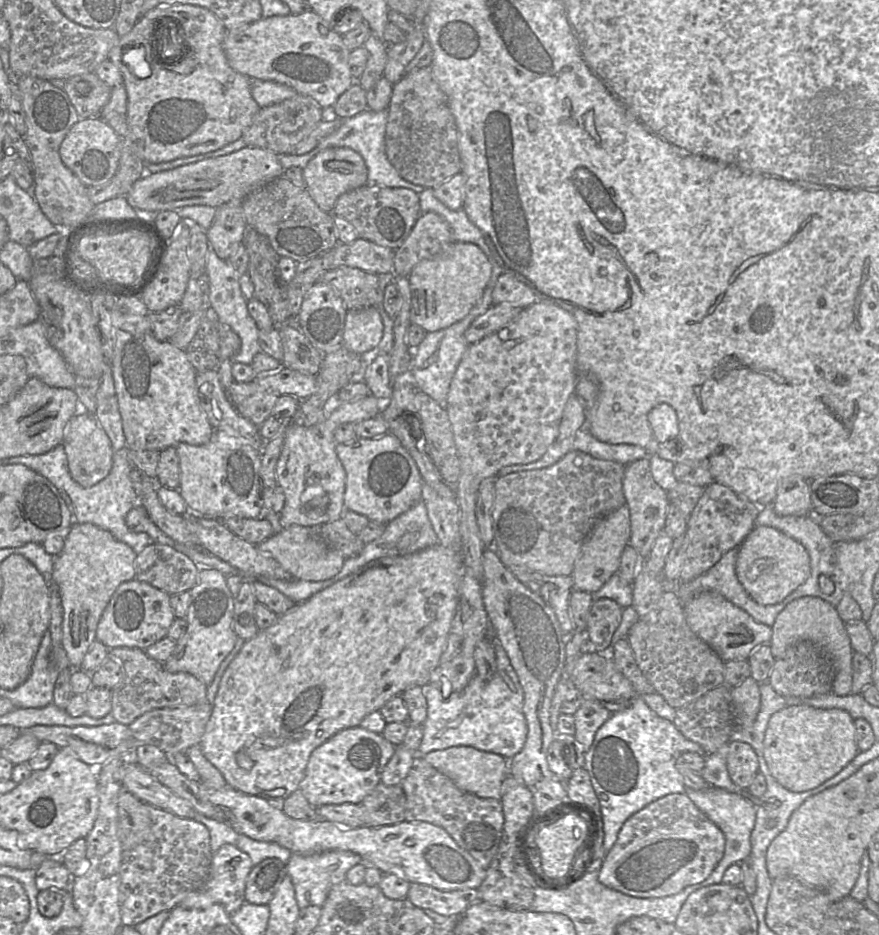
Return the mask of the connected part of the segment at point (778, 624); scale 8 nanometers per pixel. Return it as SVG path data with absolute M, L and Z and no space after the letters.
M804 596L789 603L777 615L771 628L770 647L774 659L781 658L790 646L799 641L811 641L827 655L832 664L834 679L831 693L837 696L846 696L851 693L854 651L845 630L845 623L839 617L836 607L819 597Z

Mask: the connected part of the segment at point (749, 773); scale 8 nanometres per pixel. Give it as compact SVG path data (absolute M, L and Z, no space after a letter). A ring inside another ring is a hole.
M730 741L727 770L732 782L742 790L748 790L759 772L759 762L754 749L746 742Z

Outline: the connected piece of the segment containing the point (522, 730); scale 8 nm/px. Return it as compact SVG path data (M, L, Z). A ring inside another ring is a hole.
M496 636L492 638L492 644L497 669L490 680L481 679L476 674L462 691L452 692L448 698L443 697L442 689L437 683L428 682L422 687L427 703L427 717L421 726L423 736L418 756L454 746L469 746L510 760L523 749L528 732L523 713L523 690L510 659Z

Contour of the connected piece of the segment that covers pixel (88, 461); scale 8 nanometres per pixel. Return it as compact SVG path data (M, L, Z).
M78 400L77 413L66 426L62 444L68 460L68 468L73 480L84 488L94 486L110 472L114 450L106 432L100 426L94 414L80 407Z

